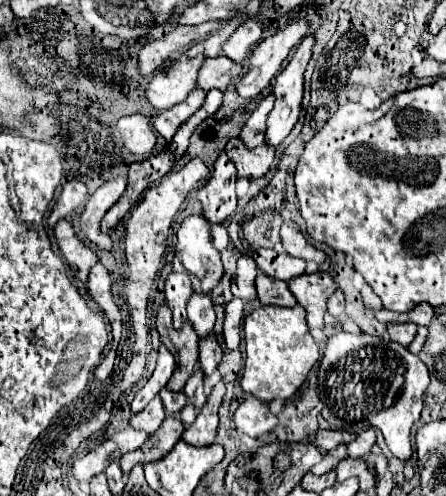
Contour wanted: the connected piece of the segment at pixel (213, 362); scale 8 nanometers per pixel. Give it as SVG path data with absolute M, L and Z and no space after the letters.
M212 336L210 340L200 340L200 370L208 378L220 364L222 360L222 348L218 346L216 338Z

